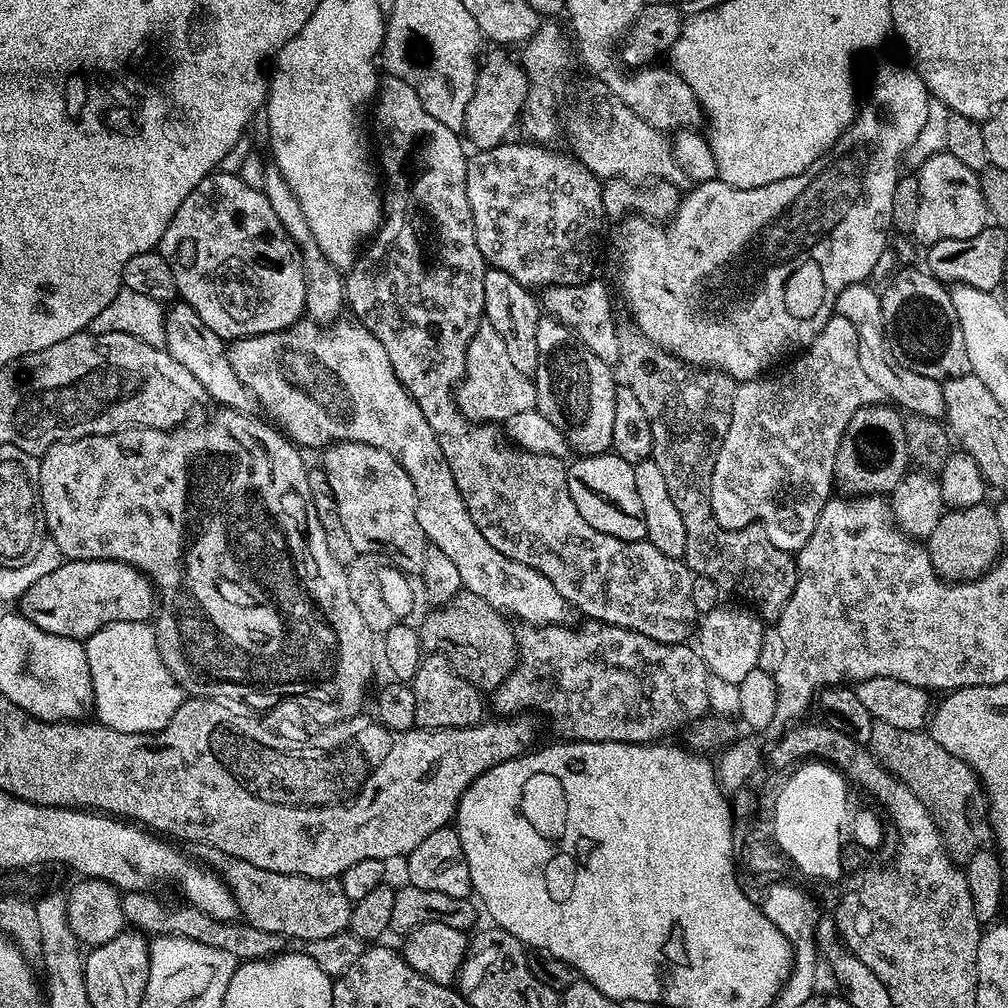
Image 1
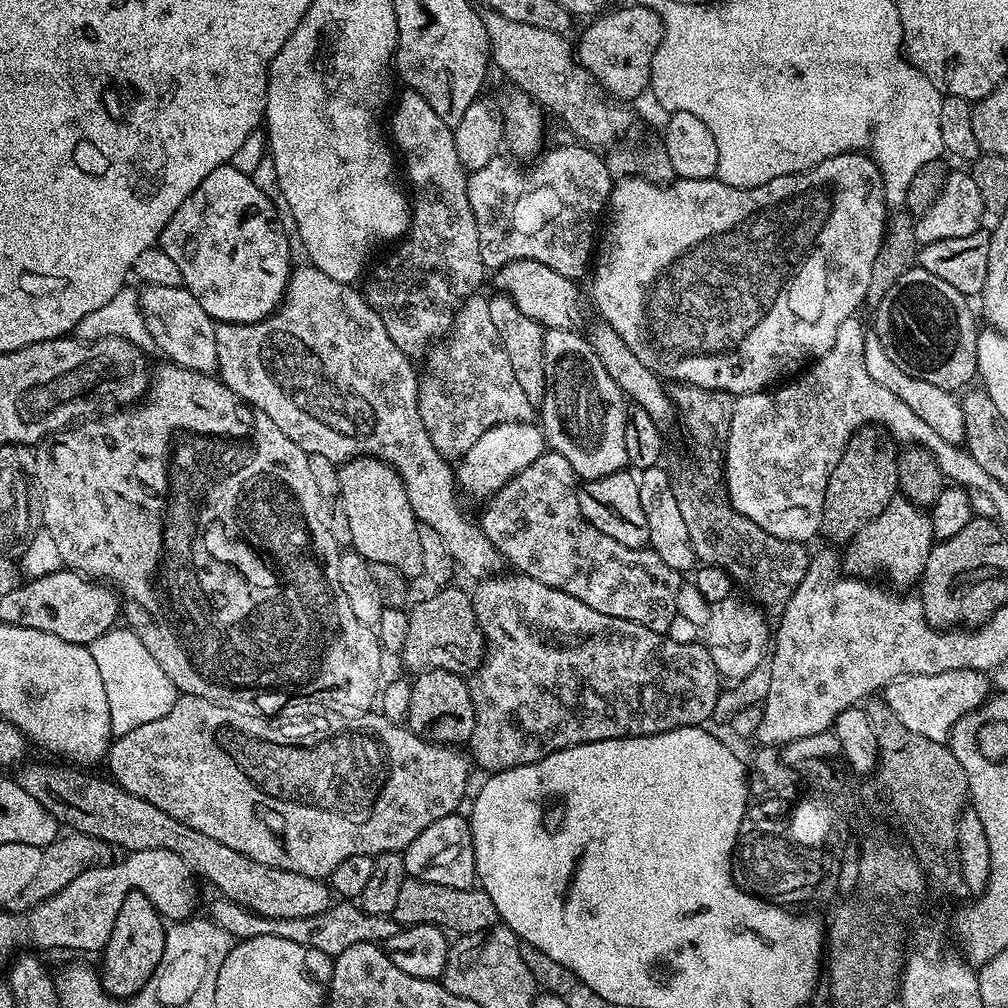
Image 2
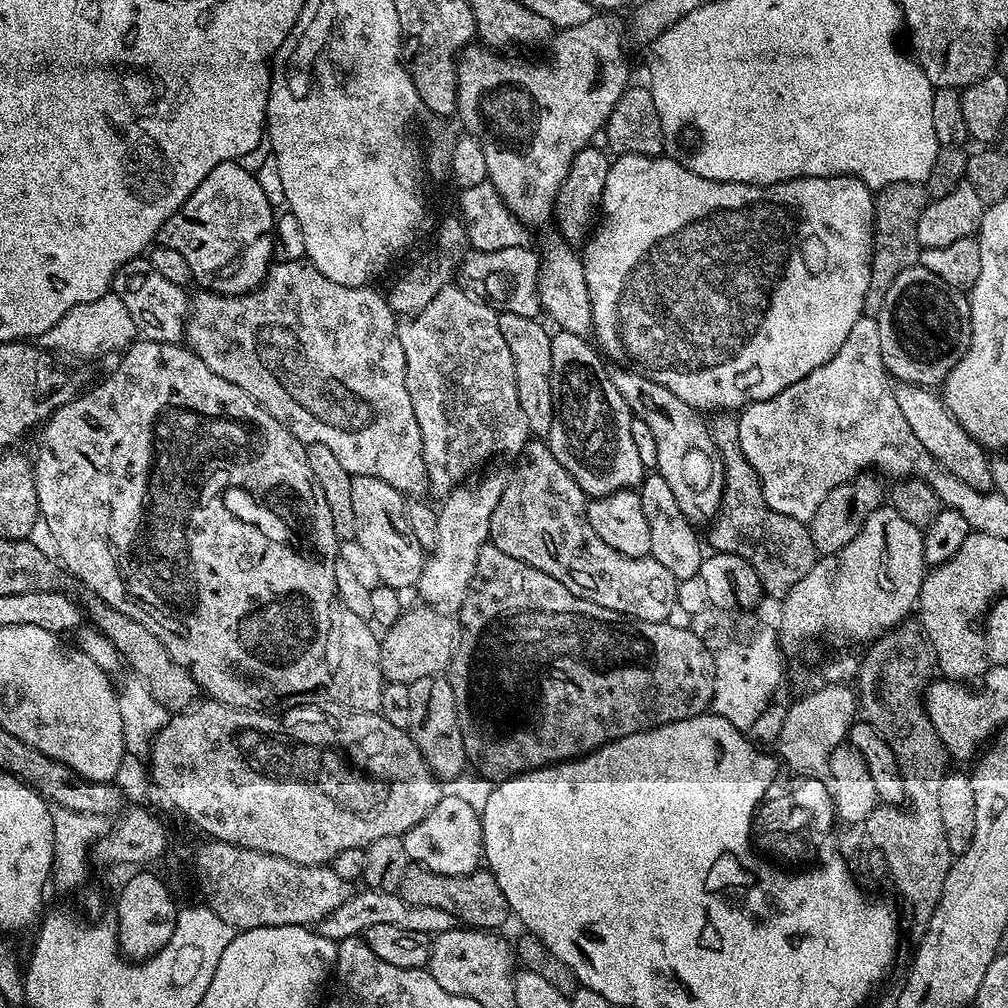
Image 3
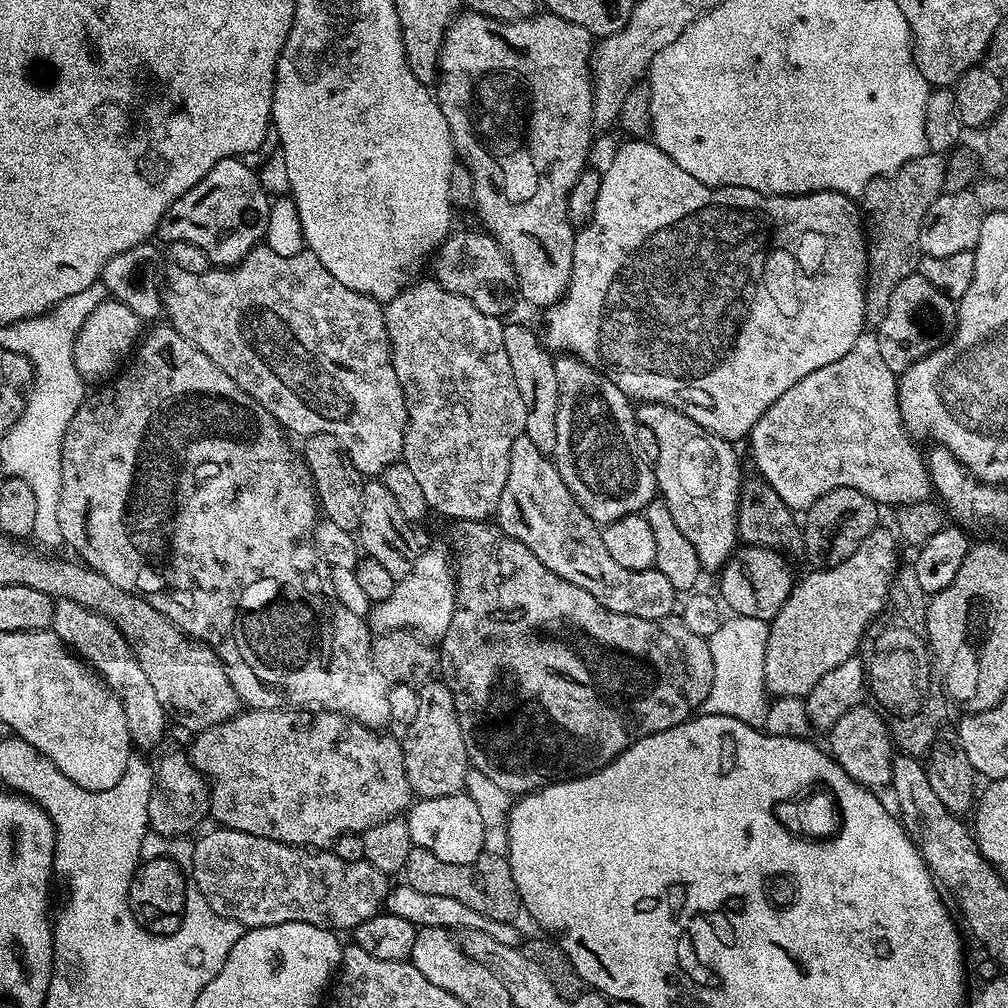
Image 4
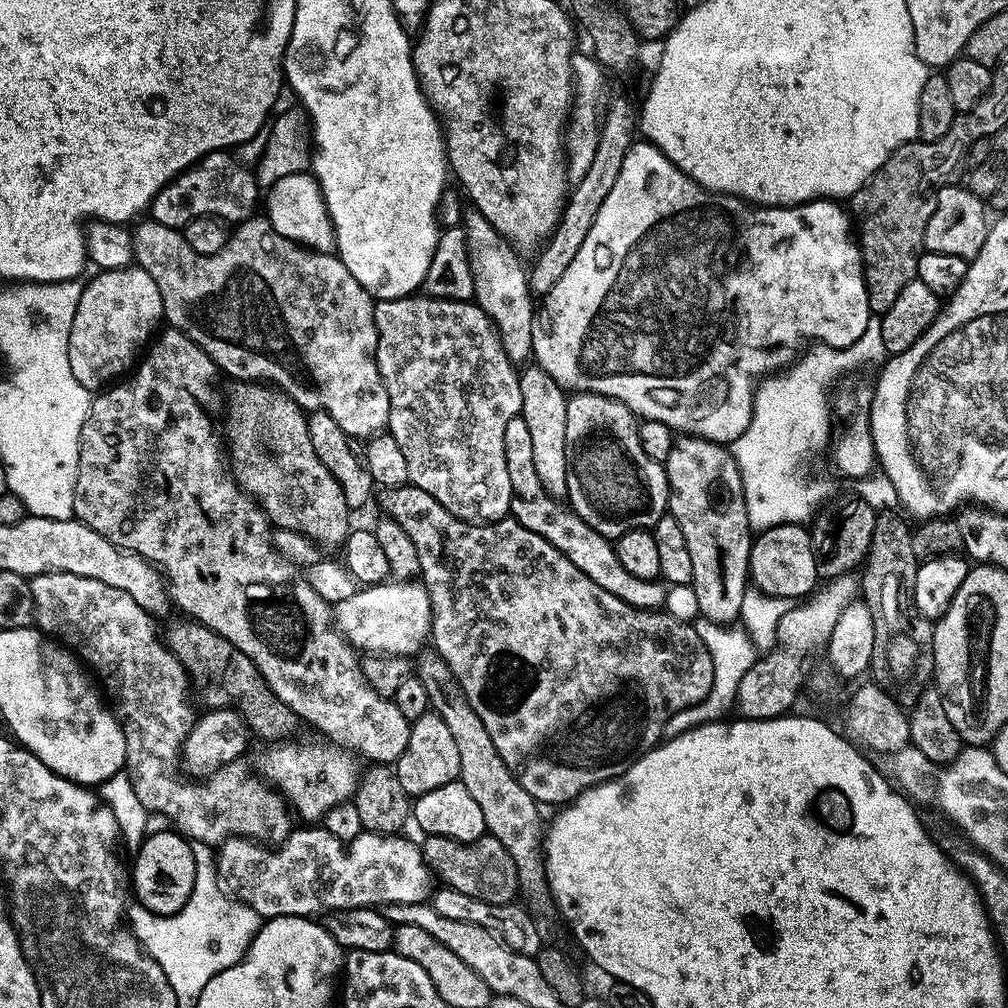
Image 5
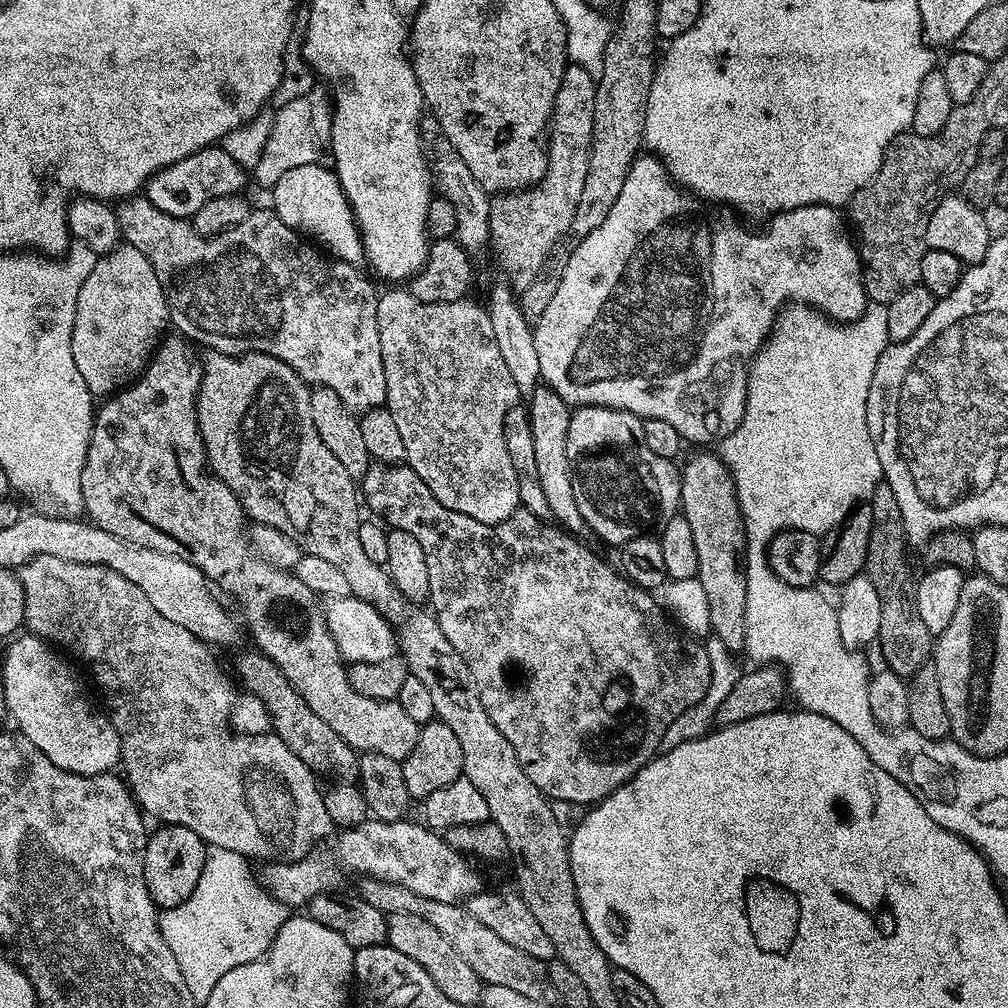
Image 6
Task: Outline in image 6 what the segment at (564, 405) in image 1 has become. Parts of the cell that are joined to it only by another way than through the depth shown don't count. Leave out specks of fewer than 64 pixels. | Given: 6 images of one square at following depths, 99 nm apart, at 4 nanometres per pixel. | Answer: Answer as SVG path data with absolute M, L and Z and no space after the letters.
M576 408L566 436L566 458L572 471L574 498L585 525L593 528L608 544L619 546L630 538L659 533L680 512L681 469L666 458L658 458L646 446L644 420L621 408Z

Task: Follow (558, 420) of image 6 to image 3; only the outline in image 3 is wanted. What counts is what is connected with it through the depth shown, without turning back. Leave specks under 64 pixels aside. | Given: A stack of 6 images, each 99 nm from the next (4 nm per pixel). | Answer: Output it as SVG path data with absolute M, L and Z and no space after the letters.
M502 312L498 315L498 330L502 330L502 338L506 338L506 347L510 349L510 358L514 358L514 382L518 386L518 402L522 406L522 414L526 414L528 431L533 437L547 437L550 422L554 422L554 398L550 386L550 342L553 338L551 331L540 325L539 319L522 314Z

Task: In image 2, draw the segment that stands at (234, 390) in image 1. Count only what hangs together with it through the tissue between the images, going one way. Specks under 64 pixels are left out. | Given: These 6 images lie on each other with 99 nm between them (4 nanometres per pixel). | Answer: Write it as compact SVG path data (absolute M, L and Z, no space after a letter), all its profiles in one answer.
M143 285L139 289L140 309L146 318L146 330L150 330L153 345L165 352L171 363L189 368L195 372L209 374L217 371L218 348L214 342L216 324L202 310L198 298L190 294L187 288L181 286L150 286Z

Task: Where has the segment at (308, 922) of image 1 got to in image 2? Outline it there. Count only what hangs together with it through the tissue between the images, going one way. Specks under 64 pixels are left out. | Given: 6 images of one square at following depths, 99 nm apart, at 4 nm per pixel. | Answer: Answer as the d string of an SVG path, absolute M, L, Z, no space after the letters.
M40 764L23 768L19 769L20 773L15 773L16 783L30 794L30 798L34 798L34 802L42 802L42 806L46 806L57 825L64 827L65 824L65 829L96 836L128 852L147 848L171 850L182 858L182 862L186 862L186 866L190 866L201 881L209 880L223 899L238 902L260 916L306 918L311 921L315 916L323 917L334 903L333 890L324 880L254 862L254 858L238 850L230 850L230 846L209 838L202 834L202 830L194 830L194 826L186 826L178 822L178 818L170 818L166 810L158 810L158 806L130 794L111 779L87 776L76 768L63 768L60 764L53 768L43 768Z

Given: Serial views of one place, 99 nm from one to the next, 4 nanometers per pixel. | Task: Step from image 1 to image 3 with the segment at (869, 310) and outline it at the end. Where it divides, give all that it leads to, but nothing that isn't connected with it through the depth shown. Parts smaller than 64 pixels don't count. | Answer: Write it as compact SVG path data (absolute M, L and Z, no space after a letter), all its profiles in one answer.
M919 384L895 385L898 398L898 410L910 422L910 430L914 430L914 438L934 454L934 458L954 478L962 478L970 486L974 486L979 492L987 492L992 488L992 465L989 453L976 441L958 421L952 417L950 410L944 404L939 395L936 396L931 387Z

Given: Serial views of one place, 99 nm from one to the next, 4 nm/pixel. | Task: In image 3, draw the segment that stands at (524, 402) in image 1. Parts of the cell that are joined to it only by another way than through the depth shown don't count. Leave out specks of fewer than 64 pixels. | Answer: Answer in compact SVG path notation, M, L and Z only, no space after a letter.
M460 286L440 288L422 310L399 325L396 329L402 342L402 354L406 354L406 390L410 390L410 402L414 402L414 418L418 418L418 430L422 434L422 450L424 465L428 471L428 486L434 493L447 494L453 488L463 485L464 480L475 468L480 468L491 456L504 456L507 452L520 454L525 451L530 439L526 414L522 414L522 406L518 402L518 386L514 382L514 358L510 358L510 349L506 347L506 338L502 338L502 330L498 330L498 313L491 304L477 300L471 292L464 291Z

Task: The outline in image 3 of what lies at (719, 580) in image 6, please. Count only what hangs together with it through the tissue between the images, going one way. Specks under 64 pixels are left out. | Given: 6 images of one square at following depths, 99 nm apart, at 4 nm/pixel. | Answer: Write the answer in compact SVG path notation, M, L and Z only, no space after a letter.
M624 366L615 370L617 372L613 371L611 378L618 394L622 394L622 402L626 402L635 419L646 422L646 427L654 434L654 442L658 442L655 471L666 478L682 514L694 526L707 525L715 520L724 493L724 463L718 446L714 446L714 438L705 417L697 409L682 402L678 394L666 390L666 386L646 378L641 372Z

